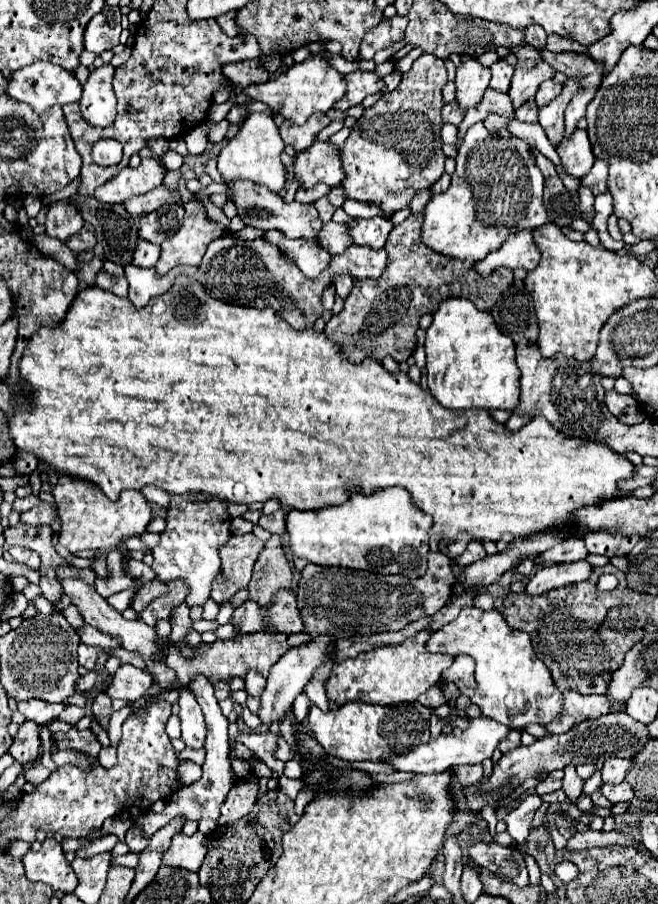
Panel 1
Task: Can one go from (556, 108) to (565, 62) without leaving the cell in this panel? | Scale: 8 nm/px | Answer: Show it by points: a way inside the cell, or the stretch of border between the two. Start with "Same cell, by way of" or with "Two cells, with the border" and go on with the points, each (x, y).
Two cells, with the border (564, 138), (565, 109), (567, 108), (569, 101), (571, 101), (572, 96), (575, 94), (575, 91), (579, 89), (578, 81), (575, 78), (568, 78)

